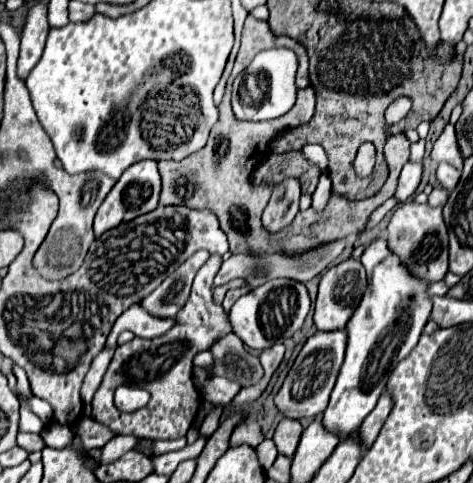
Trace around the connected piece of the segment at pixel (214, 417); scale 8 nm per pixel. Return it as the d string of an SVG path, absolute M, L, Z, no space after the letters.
M217 406L213 412L210 412L206 417L205 420L202 422L199 432L200 435L203 437L209 437L211 436L211 434L213 434L216 429L219 426L219 422L221 414L223 411L223 407L222 406Z

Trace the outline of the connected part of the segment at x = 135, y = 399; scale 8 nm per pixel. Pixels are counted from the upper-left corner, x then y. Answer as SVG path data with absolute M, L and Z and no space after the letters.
M119 386L115 390L115 406L123 412L135 412L143 406L147 406L149 402L149 392L143 388L135 388L135 386Z

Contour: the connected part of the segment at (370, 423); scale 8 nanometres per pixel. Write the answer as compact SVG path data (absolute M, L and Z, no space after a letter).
M385 390L385 392L381 394L377 406L373 408L373 412L363 420L363 424L361 424L361 428L359 428L359 436L361 436L361 442L363 442L365 450L369 450L371 444L375 442L375 438L377 438L383 422L387 420L387 416L389 416L389 412L391 412L391 408L393 408L393 400L391 400L391 394Z

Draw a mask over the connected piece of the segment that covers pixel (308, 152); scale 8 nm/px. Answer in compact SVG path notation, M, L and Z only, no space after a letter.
M307 144L307 146L303 146L303 154L305 154L307 160L311 160L313 164L317 164L321 170L327 170L327 154L325 154L323 146Z

